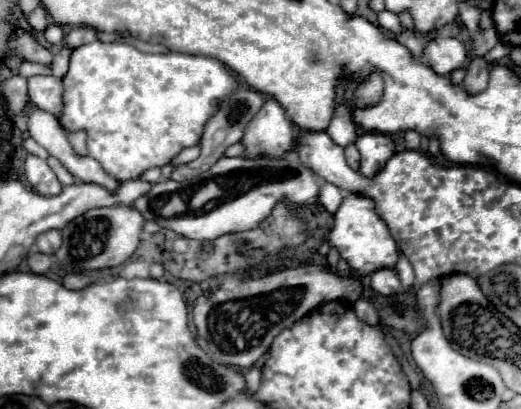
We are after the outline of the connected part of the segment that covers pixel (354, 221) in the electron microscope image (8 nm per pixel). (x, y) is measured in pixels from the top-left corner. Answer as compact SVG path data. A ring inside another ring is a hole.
M348 192L336 212L334 228L330 230L330 246L340 250L340 256L348 260L352 268L358 270L360 276L370 274L378 268L394 268L398 254L396 242L390 236L386 222L376 214L376 206L372 198L364 198L358 192Z

